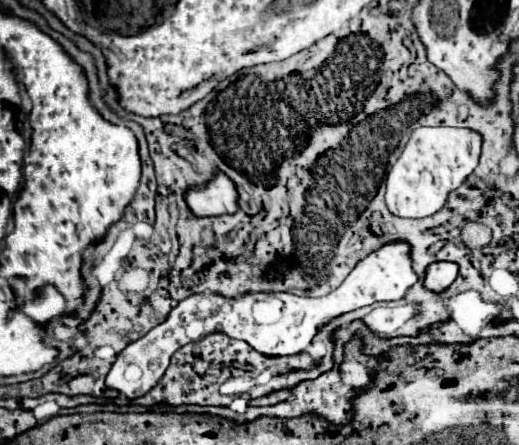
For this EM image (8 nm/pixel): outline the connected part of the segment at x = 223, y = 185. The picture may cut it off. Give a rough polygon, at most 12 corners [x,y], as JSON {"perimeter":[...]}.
{"perimeter":[[222,170],[184,200],[196,218],[238,210],[236,184]]}

